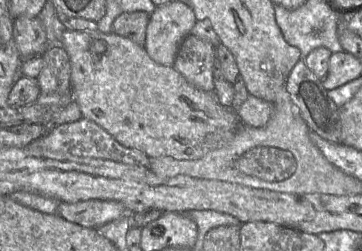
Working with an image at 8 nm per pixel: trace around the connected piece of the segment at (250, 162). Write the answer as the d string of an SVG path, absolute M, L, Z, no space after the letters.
M276 147L248 148L237 159L238 169L259 179L277 182L289 178L295 171L293 154Z

